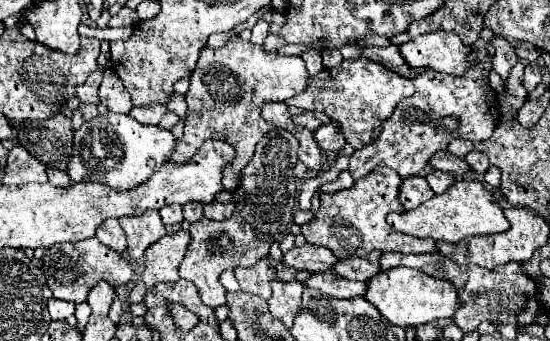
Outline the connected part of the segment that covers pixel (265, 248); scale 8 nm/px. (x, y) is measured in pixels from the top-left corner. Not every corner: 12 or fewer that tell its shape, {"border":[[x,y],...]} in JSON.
{"border":[[269,130],[223,222],[191,224],[179,274],[223,306],[225,270],[291,232],[299,140]]}

